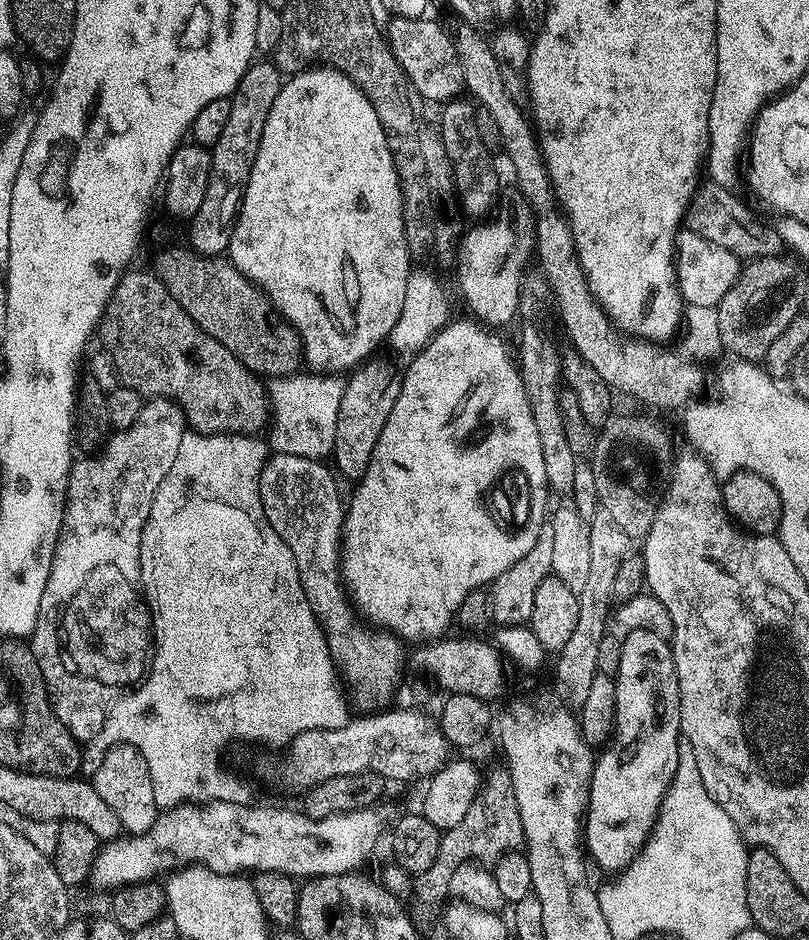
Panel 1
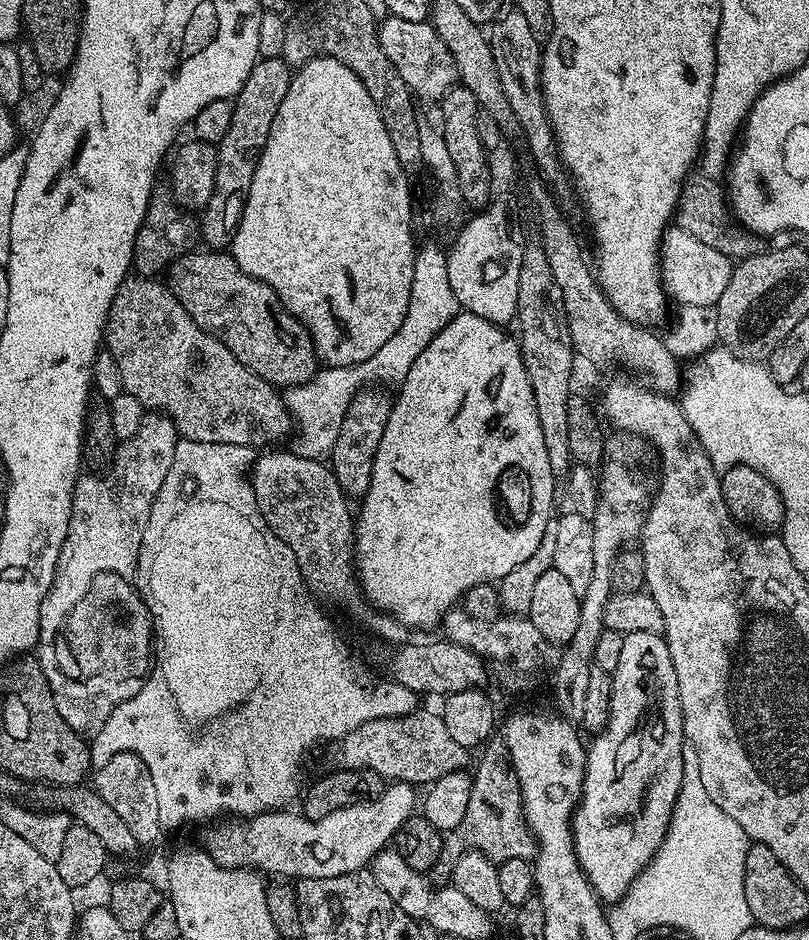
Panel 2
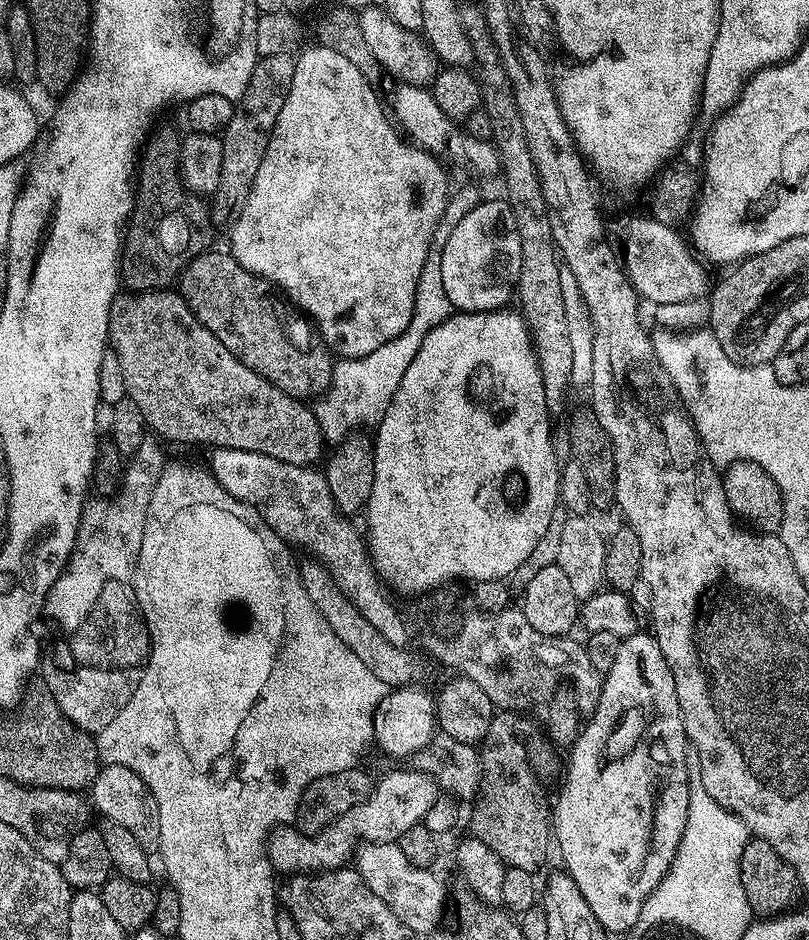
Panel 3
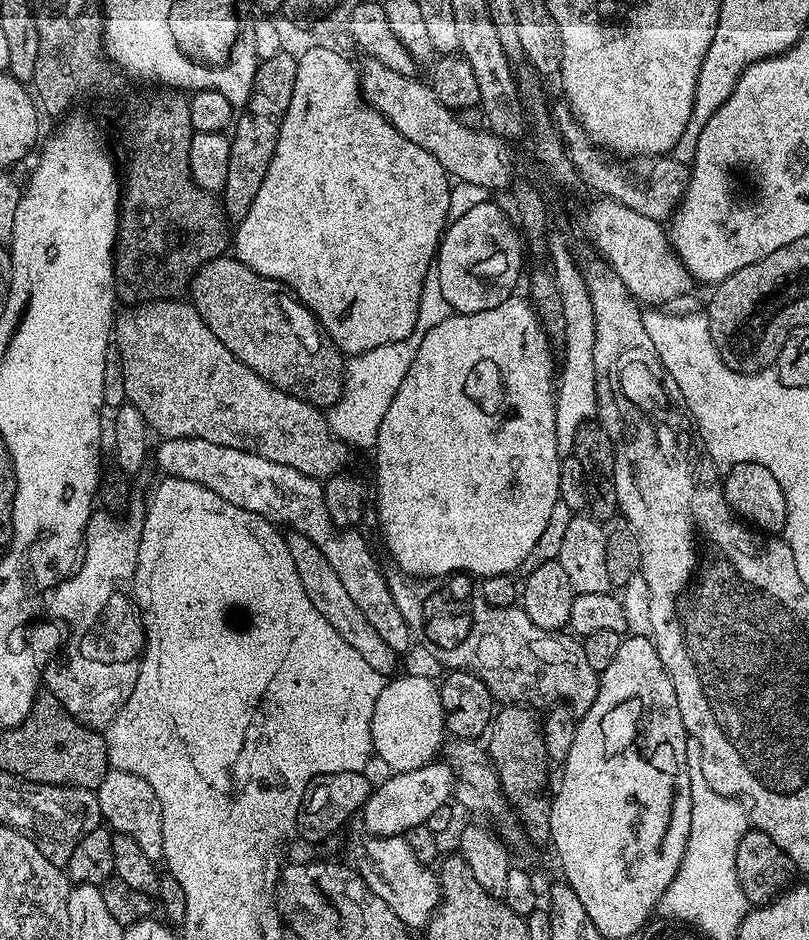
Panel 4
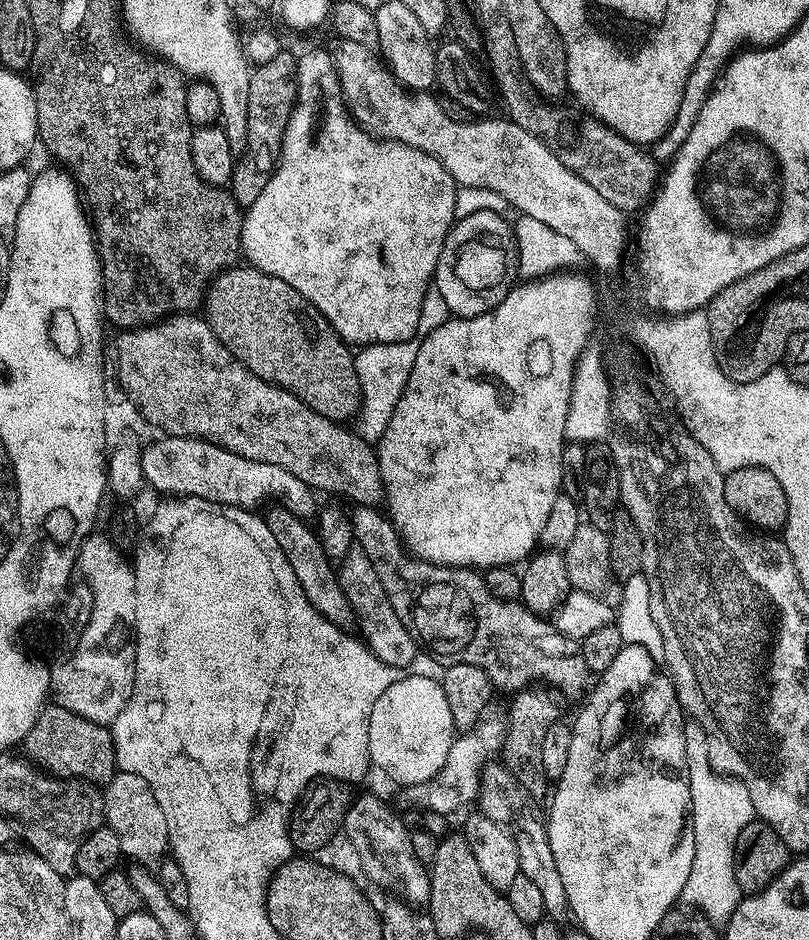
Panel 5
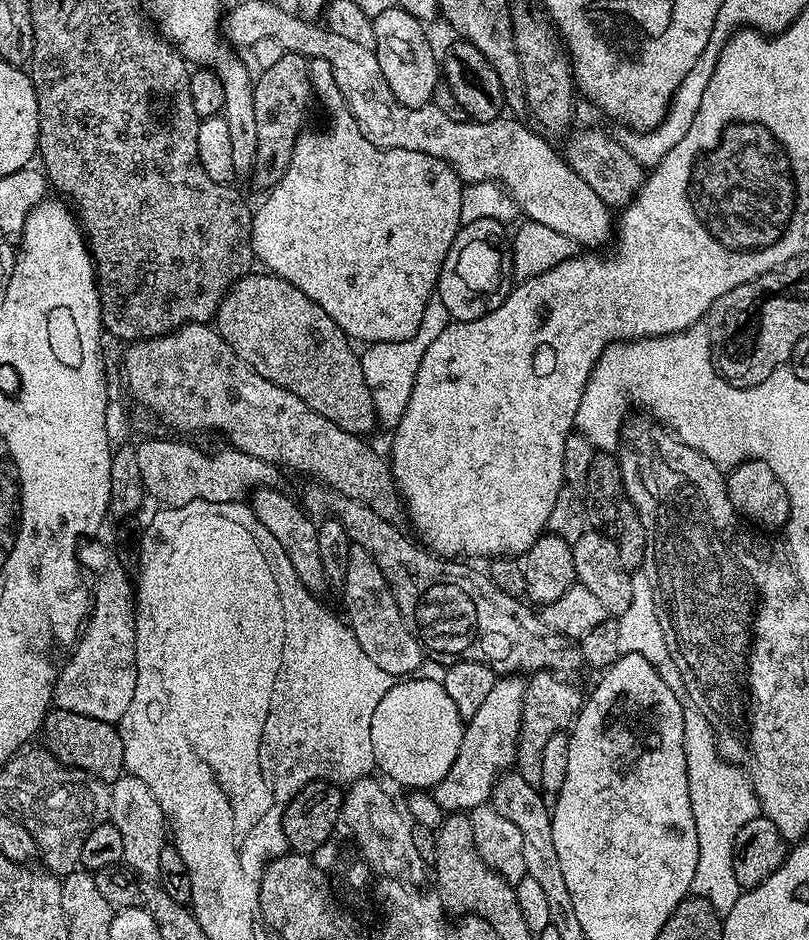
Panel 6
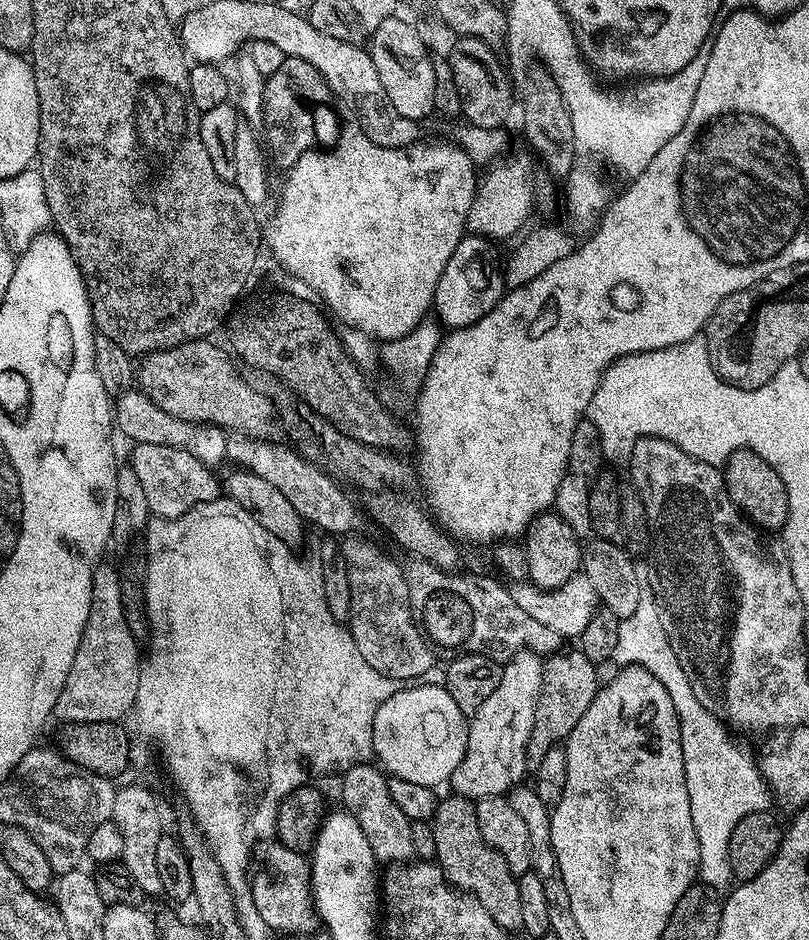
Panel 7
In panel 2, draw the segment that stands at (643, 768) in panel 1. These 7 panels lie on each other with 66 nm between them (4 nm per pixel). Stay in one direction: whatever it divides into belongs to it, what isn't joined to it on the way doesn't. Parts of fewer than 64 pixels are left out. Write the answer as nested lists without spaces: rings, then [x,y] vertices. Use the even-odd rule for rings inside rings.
[[[635,632],[624,637],[622,642],[622,655],[618,662],[618,670],[610,673],[612,678],[612,693],[610,694],[610,710],[608,711],[608,725],[595,733],[587,745],[586,770],[584,771],[584,785],[580,795],[580,803],[576,805],[576,812],[572,815],[572,845],[576,847],[576,857],[582,866],[585,878],[592,883],[592,889],[604,902],[620,900],[628,887],[636,881],[640,871],[654,858],[654,854],[660,849],[664,835],[668,832],[668,824],[672,821],[672,811],[676,805],[676,799],[682,786],[682,750],[686,743],[684,739],[684,727],[682,726],[682,706],[678,698],[678,674],[674,674],[674,662],[670,658],[668,642],[659,632]]]

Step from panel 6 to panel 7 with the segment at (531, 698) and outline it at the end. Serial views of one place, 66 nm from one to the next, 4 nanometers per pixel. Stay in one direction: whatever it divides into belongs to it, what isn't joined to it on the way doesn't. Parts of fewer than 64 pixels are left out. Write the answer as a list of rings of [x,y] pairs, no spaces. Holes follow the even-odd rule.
[[[556,650],[544,660],[544,685],[538,698],[534,730],[528,743],[528,763],[535,766],[546,758],[551,748],[557,747],[578,726],[578,718],[590,710],[590,702],[594,702],[596,693],[602,687],[602,679],[598,673],[597,665],[586,658],[579,650],[560,652]]]

